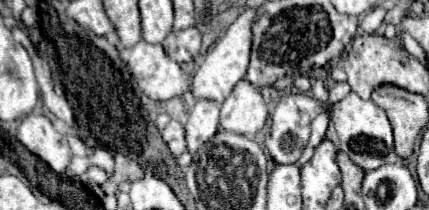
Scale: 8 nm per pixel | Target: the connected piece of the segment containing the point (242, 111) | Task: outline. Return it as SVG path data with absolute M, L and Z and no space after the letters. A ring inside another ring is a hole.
M240 80L220 108L220 126L224 130L254 136L266 124L268 108L260 90L248 80Z

